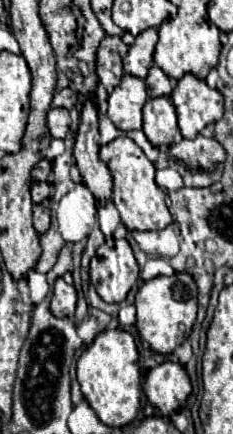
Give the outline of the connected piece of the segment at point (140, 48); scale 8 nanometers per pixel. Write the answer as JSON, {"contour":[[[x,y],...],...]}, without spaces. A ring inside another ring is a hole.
{"contour":[[[149,28],[145,32],[141,32],[135,42],[129,48],[127,58],[123,58],[123,68],[127,74],[137,76],[137,78],[145,78],[151,64],[153,64],[153,50],[157,44],[159,36],[155,28]]]}

